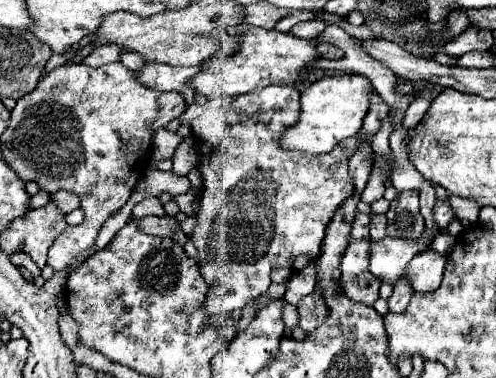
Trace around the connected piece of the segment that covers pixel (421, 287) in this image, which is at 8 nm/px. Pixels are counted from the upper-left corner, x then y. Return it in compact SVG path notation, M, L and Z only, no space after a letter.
M432 249L422 251L408 263L408 269L404 271L404 279L410 281L410 285L416 293L428 293L428 291L440 287L440 281L444 275L444 265L446 265L444 255L440 255Z

